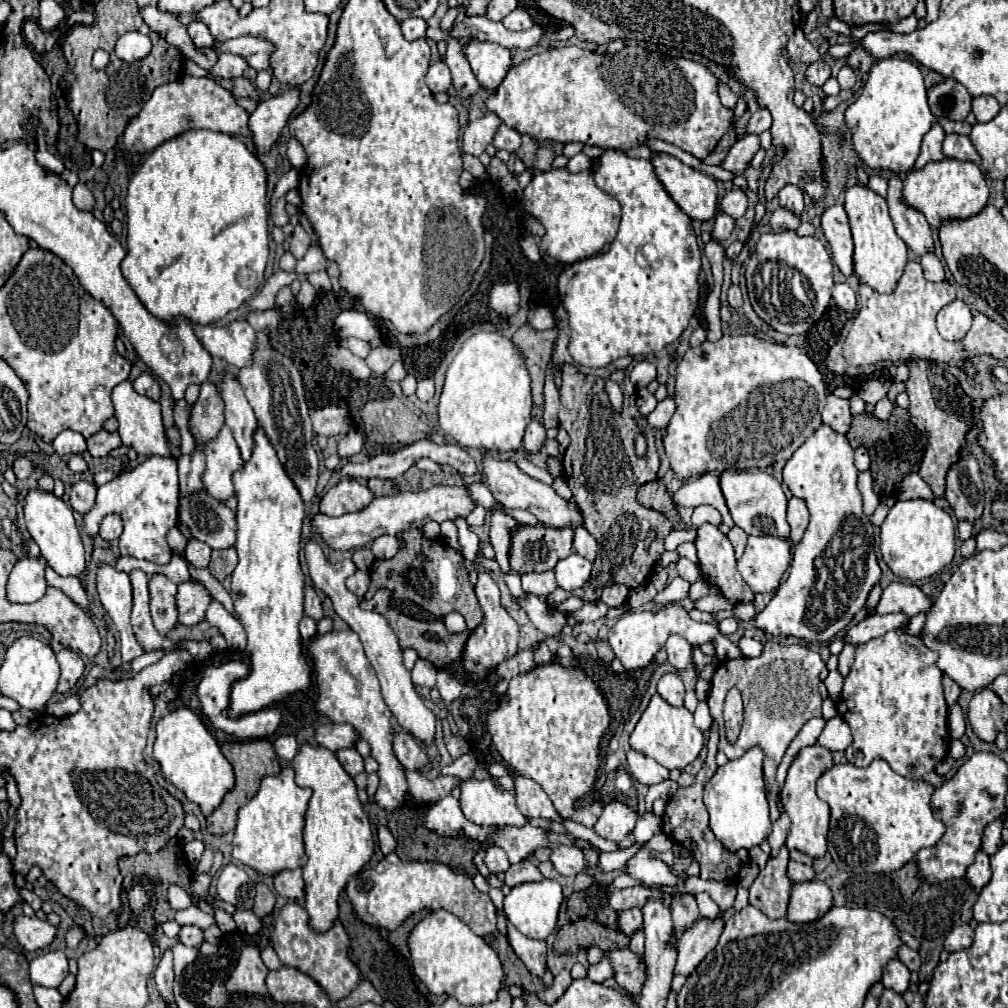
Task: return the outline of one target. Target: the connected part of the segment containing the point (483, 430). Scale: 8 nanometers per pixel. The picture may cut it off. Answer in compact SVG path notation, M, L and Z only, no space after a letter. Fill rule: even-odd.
M477 332L471 336L459 354L453 358L451 366L447 368L447 378L443 384L441 400L439 400L439 426L441 430L451 436L459 446L465 448L479 448L485 452L511 452L523 448L523 434L531 420L531 378L525 370L523 356L513 346L513 342L497 332Z

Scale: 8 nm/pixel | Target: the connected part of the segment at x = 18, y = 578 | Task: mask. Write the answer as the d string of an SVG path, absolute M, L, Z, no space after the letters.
M25 556L15 564L7 582L7 600L13 604L31 604L43 598L47 590L45 582L45 558Z

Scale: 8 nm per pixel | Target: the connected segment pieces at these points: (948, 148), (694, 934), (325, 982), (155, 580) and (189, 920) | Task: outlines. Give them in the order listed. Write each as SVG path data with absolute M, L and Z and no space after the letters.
M947 134L945 142L943 142L943 154L947 158L955 158L955 160L969 160L981 166L981 156L977 154L977 150L973 148L969 136L961 136L961 134Z
M719 914L717 920L699 918L693 928L683 932L679 938L679 958L675 964L675 974L689 976L697 968L697 964L717 946L721 928L723 920Z
M287 902L275 920L275 932L271 938L273 950L277 952L279 960L285 966L293 966L305 974L309 974L313 980L319 982L319 986L329 994L333 1002L339 1002L345 998L359 982L357 966L349 960L349 936L339 920L333 922L333 926L327 932L315 932L309 926L309 914L303 904L299 902Z
M155 574L149 580L149 592L151 592L151 616L157 632L163 636L177 628L177 584L173 584L163 574Z
M191 905L189 908L179 910L179 912L175 914L175 922L181 924L181 926L191 924L191 926L197 926L197 928L205 930L205 928L209 928L209 926L215 924L215 918L213 918L213 914L207 914L207 912L203 912L201 908Z

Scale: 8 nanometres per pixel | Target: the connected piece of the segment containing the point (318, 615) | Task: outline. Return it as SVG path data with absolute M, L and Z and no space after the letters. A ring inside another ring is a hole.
M311 586L305 588L305 616L313 618L313 620L321 620L323 618L321 600L317 600L317 592Z

